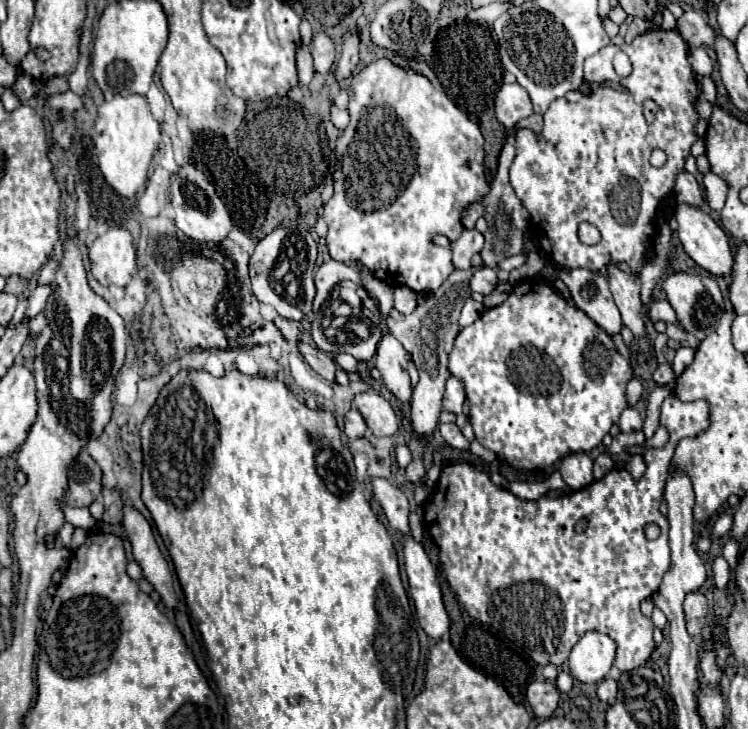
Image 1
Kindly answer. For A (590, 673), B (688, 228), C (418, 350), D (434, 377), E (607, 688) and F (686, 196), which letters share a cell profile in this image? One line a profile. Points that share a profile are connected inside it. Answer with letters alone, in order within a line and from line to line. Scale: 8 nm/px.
A
B
C D
E
F

